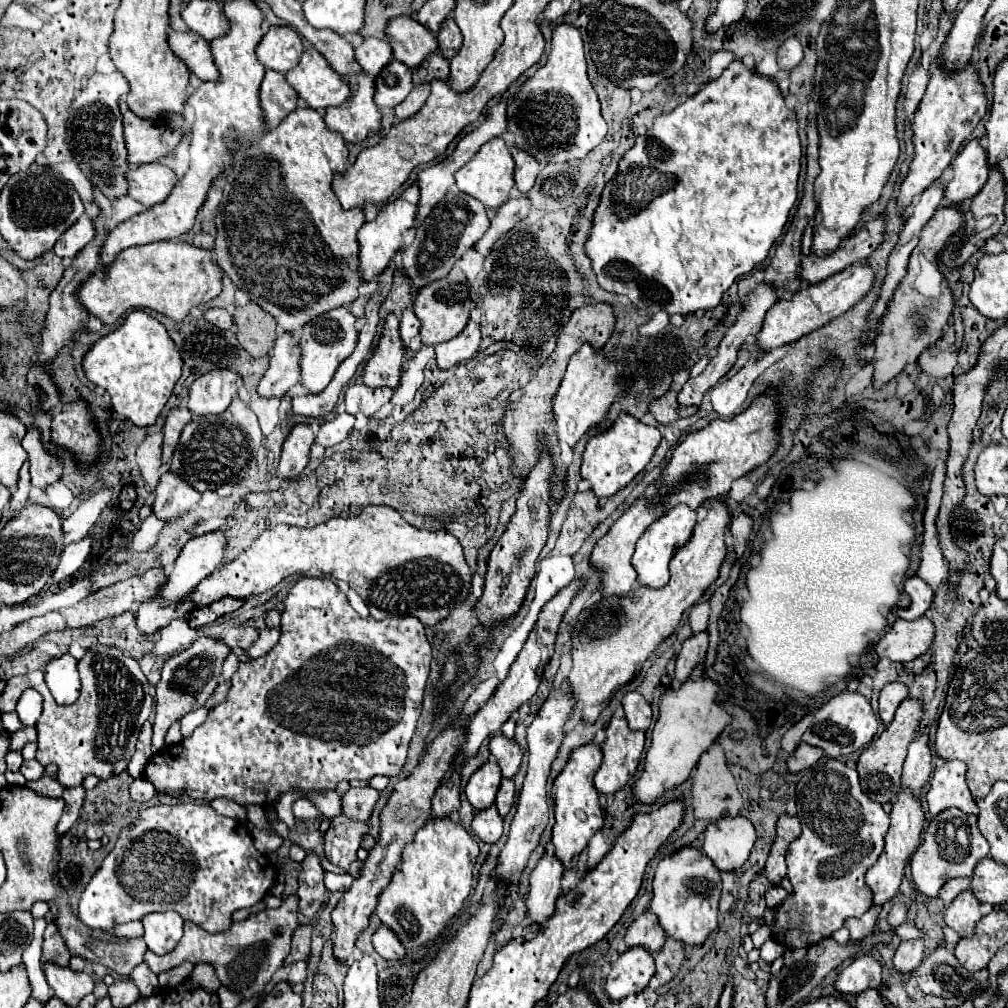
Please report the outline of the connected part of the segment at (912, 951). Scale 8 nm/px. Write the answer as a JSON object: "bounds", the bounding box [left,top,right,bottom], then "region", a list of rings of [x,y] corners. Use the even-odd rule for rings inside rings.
{"bounds":[892,938,924,972],"region":[[[916,938],[916,940],[904,940],[900,942],[892,962],[896,970],[902,972],[912,972],[924,958],[924,940]]]}

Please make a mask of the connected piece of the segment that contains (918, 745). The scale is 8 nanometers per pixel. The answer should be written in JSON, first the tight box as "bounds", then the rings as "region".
{"bounds":[902,732,932,794],"region":[[[920,732],[916,734],[914,742],[908,748],[908,758],[904,762],[902,772],[902,786],[908,792],[920,794],[932,774],[932,752],[928,748],[928,738]]]}

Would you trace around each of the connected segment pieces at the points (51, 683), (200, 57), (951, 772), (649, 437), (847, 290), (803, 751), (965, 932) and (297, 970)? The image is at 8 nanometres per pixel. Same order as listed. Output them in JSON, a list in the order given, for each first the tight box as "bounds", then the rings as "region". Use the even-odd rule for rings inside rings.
[{"bounds":[44,654,80,704],"region":[[[62,654],[52,658],[44,670],[46,684],[58,704],[74,704],[80,694],[80,678],[76,670],[76,658]]]},{"bounds":[168,32,218,80],"region":[[[170,32],[168,44],[174,50],[174,54],[188,66],[188,70],[196,74],[200,80],[218,78],[212,52],[208,48],[208,42],[202,36],[194,32]]]},{"bounds":[926,762,978,814],"region":[[[944,762],[934,770],[926,800],[932,814],[938,814],[950,806],[956,806],[968,814],[978,814],[978,806],[966,784],[966,764],[962,762]]]},{"bounds":[580,414,662,498],"region":[[[622,414],[618,422],[612,424],[612,430],[592,436],[586,444],[586,450],[582,454],[582,466],[580,476],[590,482],[596,496],[606,498],[624,488],[638,472],[644,470],[644,466],[650,462],[654,450],[658,448],[662,436],[658,428],[644,426],[630,414]]]},{"bounds":[758,262,876,350],"region":[[[858,262],[856,266],[850,266],[814,286],[808,288],[800,288],[796,294],[792,294],[790,298],[782,298],[774,304],[774,308],[770,308],[766,312],[764,318],[764,326],[758,332],[758,348],[760,350],[772,350],[776,346],[794,342],[806,334],[810,334],[812,330],[818,330],[826,324],[830,324],[834,318],[842,316],[844,312],[848,312],[852,306],[856,306],[872,288],[876,282],[876,272],[870,264]]]},{"bounds":[786,742,822,774],"region":[[[802,742],[802,744],[790,754],[790,758],[786,760],[788,772],[796,774],[796,772],[800,772],[800,770],[806,770],[806,768],[810,768],[812,764],[816,764],[820,756],[822,756],[822,750],[818,750],[818,748],[814,748],[814,746]]]},{"bounds":[944,890,982,938],"region":[[[968,890],[960,892],[954,898],[954,902],[948,906],[946,916],[944,916],[946,924],[950,928],[954,928],[958,932],[958,936],[962,936],[962,938],[974,934],[974,926],[976,926],[976,922],[980,918],[982,918],[982,914],[980,914],[980,902]]]},{"bounds":[288,962,306,984],"region":[[[296,962],[296,964],[292,964],[288,982],[290,982],[290,984],[298,984],[298,982],[304,982],[304,980],[306,980],[306,962]]]}]

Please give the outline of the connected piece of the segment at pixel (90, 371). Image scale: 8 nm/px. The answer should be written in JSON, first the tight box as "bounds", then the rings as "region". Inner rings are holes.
{"bounds":[82,310,182,426],"region":[[[136,310],[128,314],[118,330],[100,338],[88,350],[82,366],[88,380],[110,394],[112,408],[122,418],[136,426],[150,426],[172,396],[174,384],[180,378],[182,356],[162,324],[144,310]]]}

